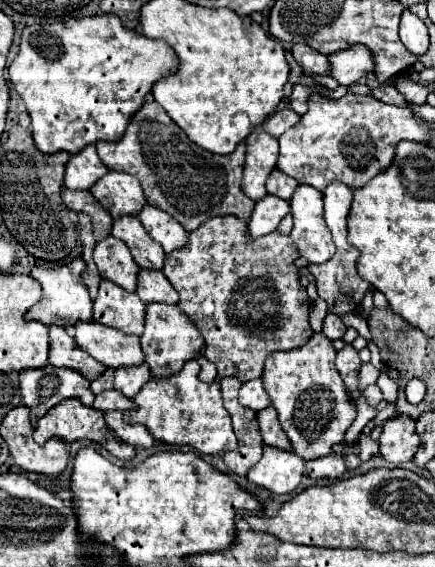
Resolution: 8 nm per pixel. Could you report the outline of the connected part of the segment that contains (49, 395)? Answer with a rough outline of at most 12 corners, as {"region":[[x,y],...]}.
{"region":[[71,368],[21,370],[23,404],[37,418],[67,398],[95,400]]}

